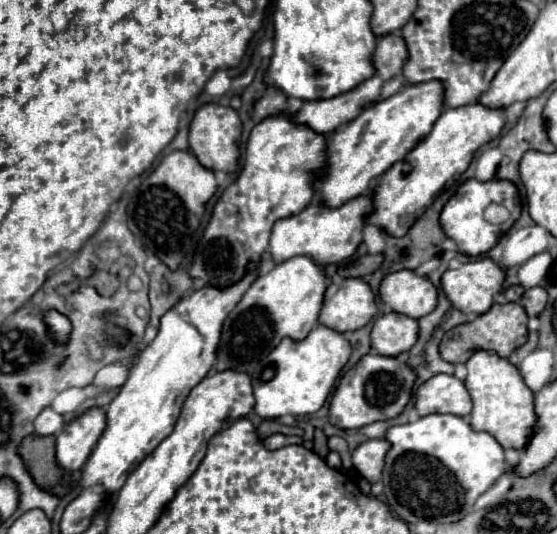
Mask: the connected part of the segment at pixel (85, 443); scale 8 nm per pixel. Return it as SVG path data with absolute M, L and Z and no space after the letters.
M92 408L80 418L66 424L66 428L56 436L56 460L60 468L80 470L94 448L94 440L106 428L106 414L102 408Z

